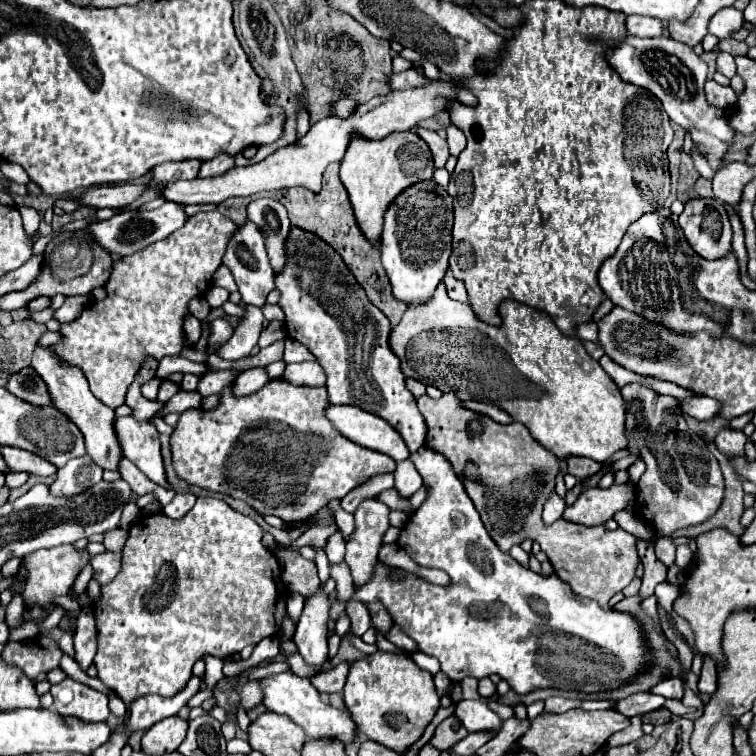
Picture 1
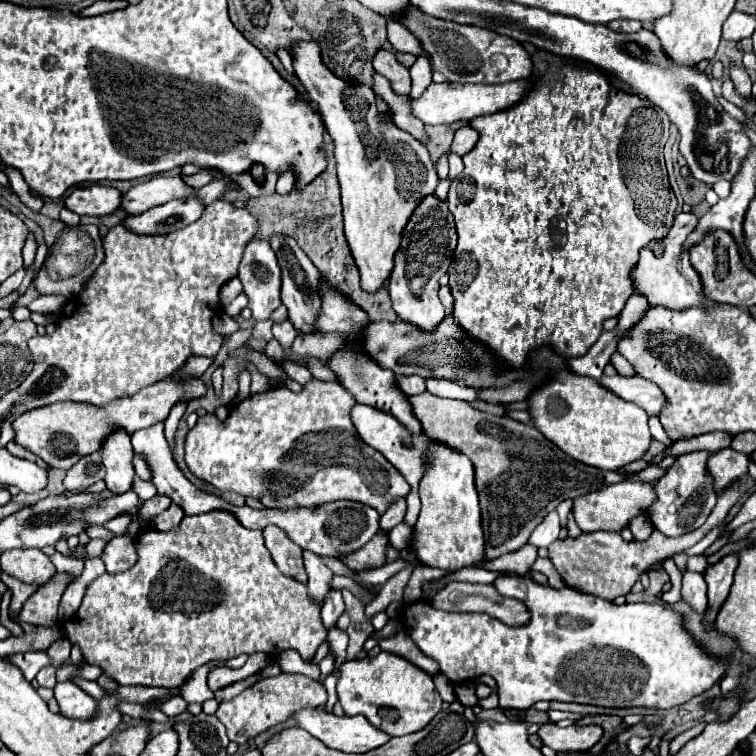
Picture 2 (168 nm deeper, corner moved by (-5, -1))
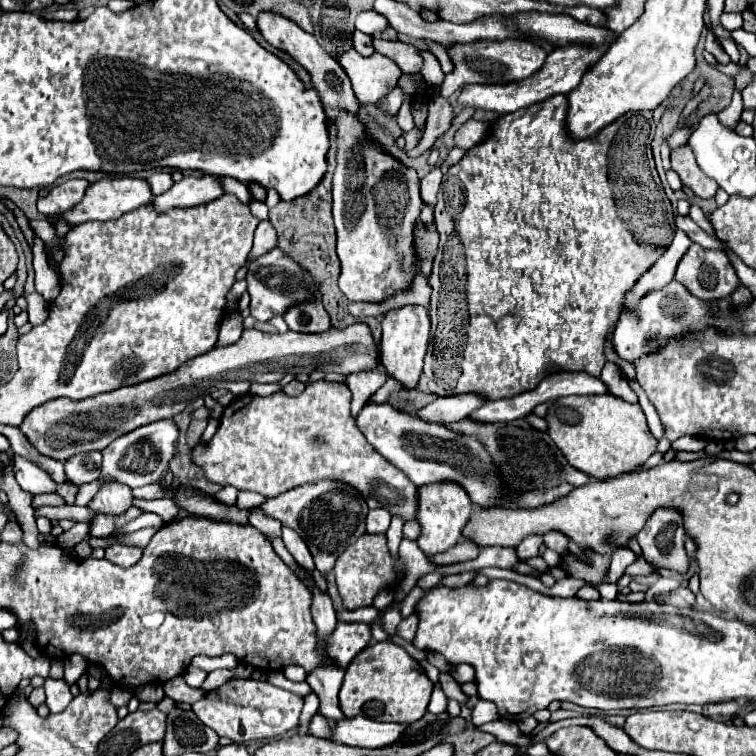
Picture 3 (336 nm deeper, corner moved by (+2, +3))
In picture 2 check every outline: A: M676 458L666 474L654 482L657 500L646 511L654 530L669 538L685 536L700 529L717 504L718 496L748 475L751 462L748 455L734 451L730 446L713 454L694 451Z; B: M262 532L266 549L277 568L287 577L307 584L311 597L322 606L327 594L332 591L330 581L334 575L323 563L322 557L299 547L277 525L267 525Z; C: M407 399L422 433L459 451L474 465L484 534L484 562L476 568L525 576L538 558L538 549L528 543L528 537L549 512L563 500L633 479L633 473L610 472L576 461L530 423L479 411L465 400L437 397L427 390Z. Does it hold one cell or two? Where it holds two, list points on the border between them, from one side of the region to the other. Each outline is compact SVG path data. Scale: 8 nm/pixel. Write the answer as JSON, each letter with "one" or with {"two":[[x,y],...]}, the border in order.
{"A":{"two":[[710,454],[706,458],[705,472],[712,479],[712,488],[718,495]]},"B":{"two":[[302,549],[301,556],[307,576],[307,583]]},"C":{"two":[[527,541],[513,552],[505,553],[491,560],[484,560]]}}

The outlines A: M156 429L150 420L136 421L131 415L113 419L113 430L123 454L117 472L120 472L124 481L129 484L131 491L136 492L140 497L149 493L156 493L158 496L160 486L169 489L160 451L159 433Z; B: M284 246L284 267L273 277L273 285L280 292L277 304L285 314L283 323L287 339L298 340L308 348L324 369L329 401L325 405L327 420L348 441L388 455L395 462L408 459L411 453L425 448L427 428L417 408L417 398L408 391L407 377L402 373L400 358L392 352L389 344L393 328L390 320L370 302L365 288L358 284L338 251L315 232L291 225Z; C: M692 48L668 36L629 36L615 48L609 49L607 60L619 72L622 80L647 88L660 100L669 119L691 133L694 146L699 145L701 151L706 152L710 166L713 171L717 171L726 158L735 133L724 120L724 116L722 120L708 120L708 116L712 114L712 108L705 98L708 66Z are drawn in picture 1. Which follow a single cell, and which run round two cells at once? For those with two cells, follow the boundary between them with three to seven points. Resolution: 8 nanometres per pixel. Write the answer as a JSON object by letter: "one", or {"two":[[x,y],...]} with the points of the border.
{"A":{"two":[[123,454],[151,481],[154,481],[159,486]]},"B":{"two":[[329,403],[357,405],[362,409],[379,415],[399,433],[410,453]]},"C":"one"}

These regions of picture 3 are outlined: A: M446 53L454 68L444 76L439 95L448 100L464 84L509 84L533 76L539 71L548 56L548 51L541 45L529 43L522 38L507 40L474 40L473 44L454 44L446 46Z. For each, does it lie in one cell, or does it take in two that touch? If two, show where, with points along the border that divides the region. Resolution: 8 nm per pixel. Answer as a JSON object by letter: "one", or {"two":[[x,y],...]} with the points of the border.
{"A":"one"}

